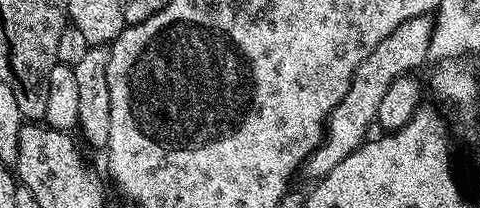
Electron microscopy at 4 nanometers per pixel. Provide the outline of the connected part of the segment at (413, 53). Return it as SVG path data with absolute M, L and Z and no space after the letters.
M433 16L413 17L396 27L360 67L356 67L356 75L348 87L348 95L340 99L340 103L331 111L330 119L326 123L326 131L322 139L322 144L314 150L312 156L306 160L305 172L310 172L314 179L320 179L336 167L336 163L348 159L352 151L356 151L362 146L363 141L367 140L366 133L377 122L377 111L380 103L383 102L384 95L387 94L388 87L396 82L398 76L413 74L418 71L422 64L427 64L429 55L429 44L432 41L434 29Z

